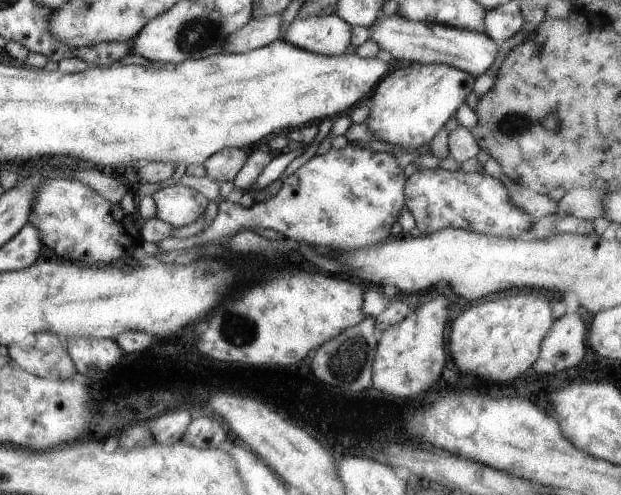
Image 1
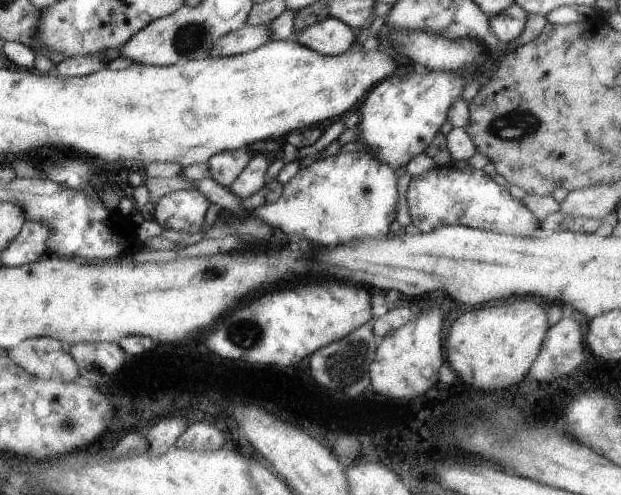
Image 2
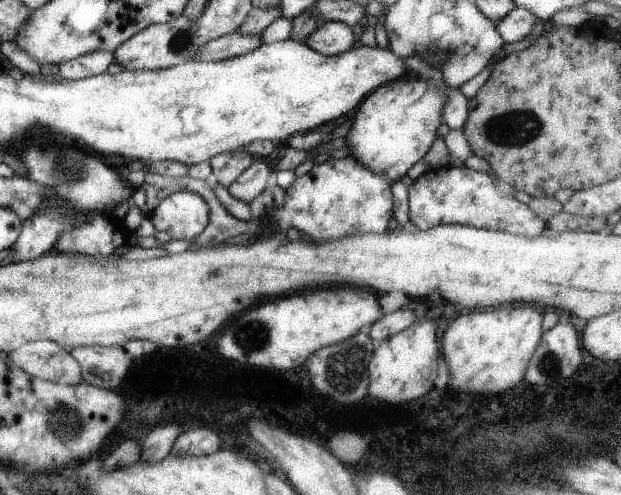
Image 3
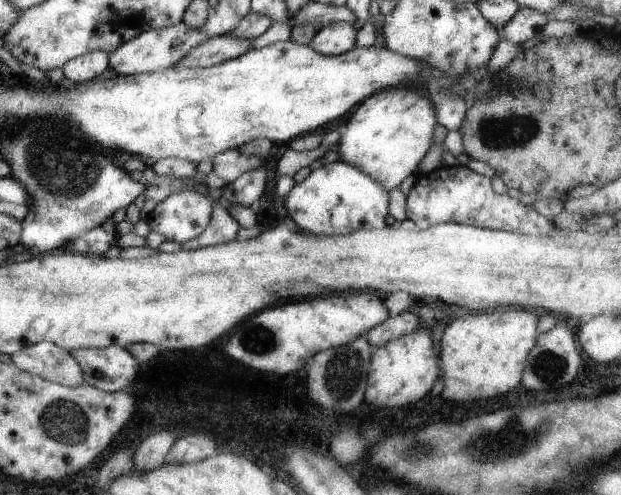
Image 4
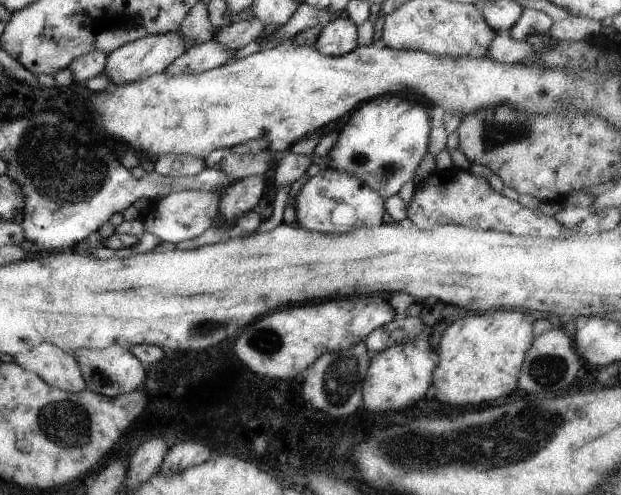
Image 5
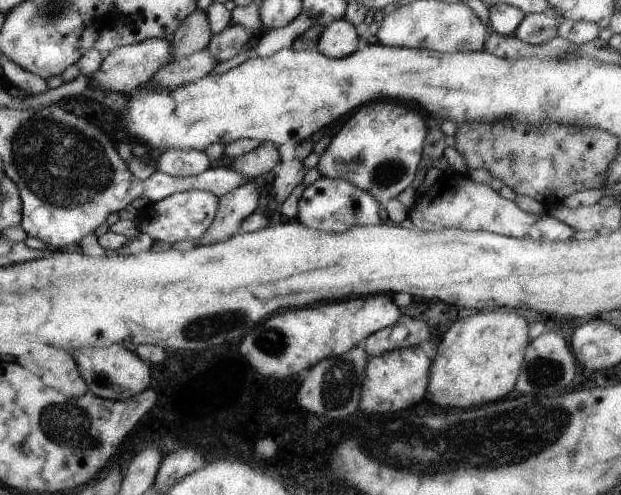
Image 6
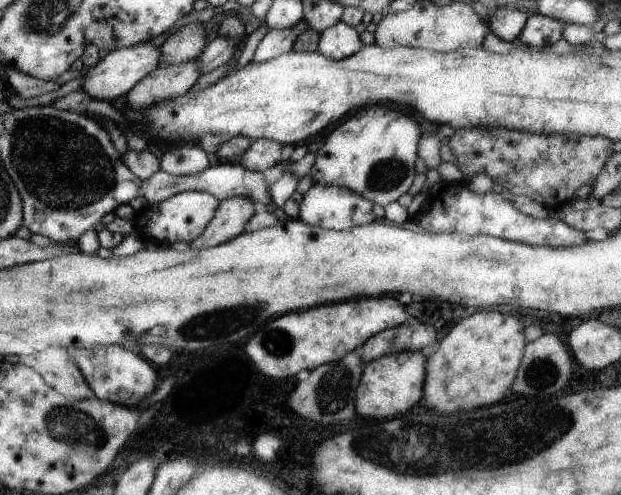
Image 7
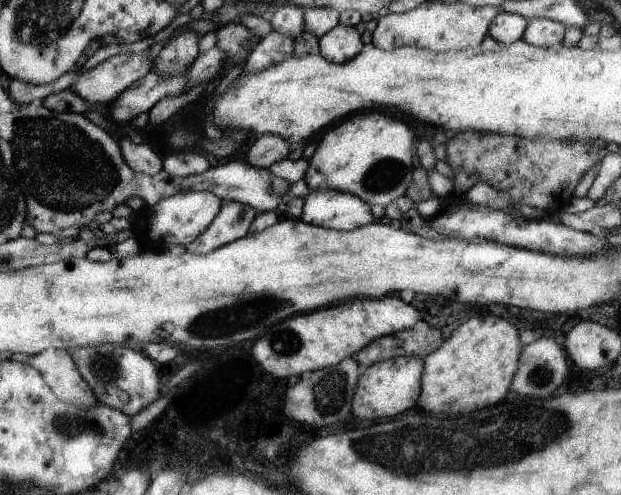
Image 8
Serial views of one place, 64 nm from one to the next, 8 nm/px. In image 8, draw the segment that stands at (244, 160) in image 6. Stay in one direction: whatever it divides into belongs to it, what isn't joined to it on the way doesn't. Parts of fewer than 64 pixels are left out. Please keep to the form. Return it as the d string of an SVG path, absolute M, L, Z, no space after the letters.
M263 134L255 138L246 158L256 168L269 169L275 162L287 158L289 146L288 140L281 136Z

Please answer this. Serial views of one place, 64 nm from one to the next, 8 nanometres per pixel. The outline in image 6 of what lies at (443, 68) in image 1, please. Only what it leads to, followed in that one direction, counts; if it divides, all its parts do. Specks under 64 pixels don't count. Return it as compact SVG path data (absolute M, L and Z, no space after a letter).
M391 100L374 101L362 105L341 130L331 138L329 146L319 154L318 164L315 166L322 177L342 179L351 182L364 192L370 193L379 203L396 199L398 194L411 186L416 178L418 164L424 158L422 147L428 129L424 126L422 116L416 110L399 106Z

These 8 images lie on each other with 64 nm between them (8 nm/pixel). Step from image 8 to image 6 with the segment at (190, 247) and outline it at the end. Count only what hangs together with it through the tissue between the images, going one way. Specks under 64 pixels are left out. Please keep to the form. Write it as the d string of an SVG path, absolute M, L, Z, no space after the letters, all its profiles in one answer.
M251 180L220 197L216 216L199 239L198 245L219 243L238 234L242 221L258 208L258 191L262 181Z

